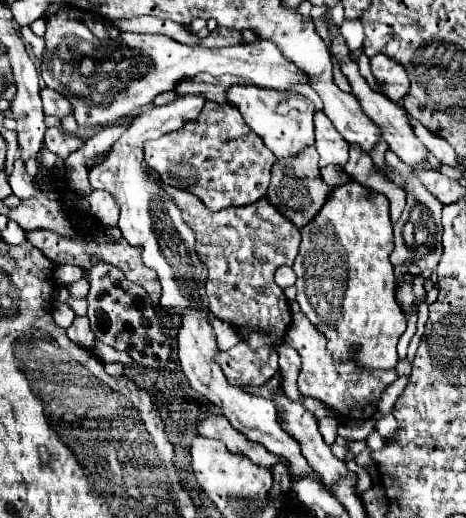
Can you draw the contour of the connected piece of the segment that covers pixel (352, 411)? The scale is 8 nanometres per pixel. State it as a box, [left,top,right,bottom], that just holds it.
[285,312,397,420]

